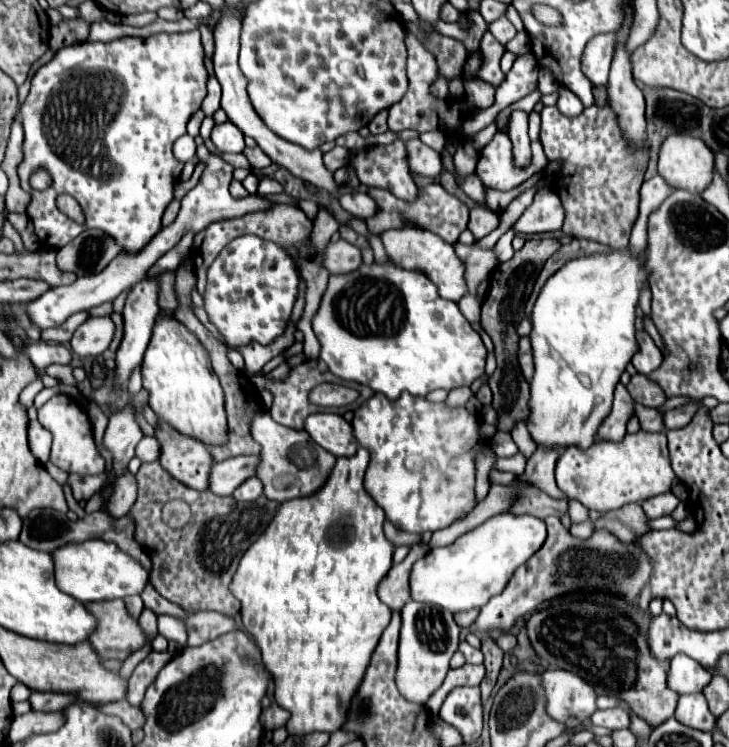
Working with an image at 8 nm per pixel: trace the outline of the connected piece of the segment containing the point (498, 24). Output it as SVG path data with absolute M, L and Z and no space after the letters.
M501 17L501 19L493 21L493 23L489 25L489 31L491 31L493 36L502 45L503 43L507 43L509 40L513 39L517 34L515 27L509 23L509 19L507 19L507 17Z

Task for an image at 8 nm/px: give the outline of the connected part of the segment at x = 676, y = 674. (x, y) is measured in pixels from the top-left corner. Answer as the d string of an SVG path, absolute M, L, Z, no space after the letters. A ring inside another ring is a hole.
M677 655L671 661L667 673L667 685L679 695L699 693L709 685L709 681L711 681L711 673L705 671L697 661L689 659L687 655Z

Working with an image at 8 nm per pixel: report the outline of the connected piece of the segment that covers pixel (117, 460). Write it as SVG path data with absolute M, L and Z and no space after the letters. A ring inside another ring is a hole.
M127 403L121 411L109 417L105 431L105 447L113 453L113 477L119 477L127 463L135 457L135 447L141 441L143 431L137 423L137 411L133 403Z

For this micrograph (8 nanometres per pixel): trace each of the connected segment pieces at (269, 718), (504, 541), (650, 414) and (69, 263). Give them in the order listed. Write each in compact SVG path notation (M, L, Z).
M271 703L267 709L263 709L261 713L261 725L265 729L279 729L285 725L285 721L289 719L289 713L285 709L281 709L277 703Z
M495 515L481 527L463 533L451 545L431 549L425 557L415 561L409 575L411 599L439 605L451 613L481 609L493 595L499 595L507 587L513 571L541 549L545 537L545 521L539 517Z
M635 402L635 410L641 429L652 433L658 433L664 430L662 414L657 409L648 408Z
M85 229L79 237L59 249L57 265L61 271L73 271L77 277L103 271L109 261L121 253L113 237L99 229Z

